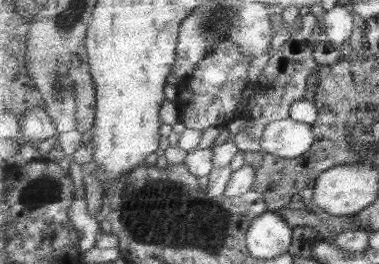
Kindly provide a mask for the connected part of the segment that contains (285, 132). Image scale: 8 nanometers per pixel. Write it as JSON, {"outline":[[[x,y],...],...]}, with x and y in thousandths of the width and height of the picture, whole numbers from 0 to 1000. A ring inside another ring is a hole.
{"outline":[[[773,455],[710,466],[689,530],[689,568],[736,598],[789,598],[831,538],[828,473]]]}

